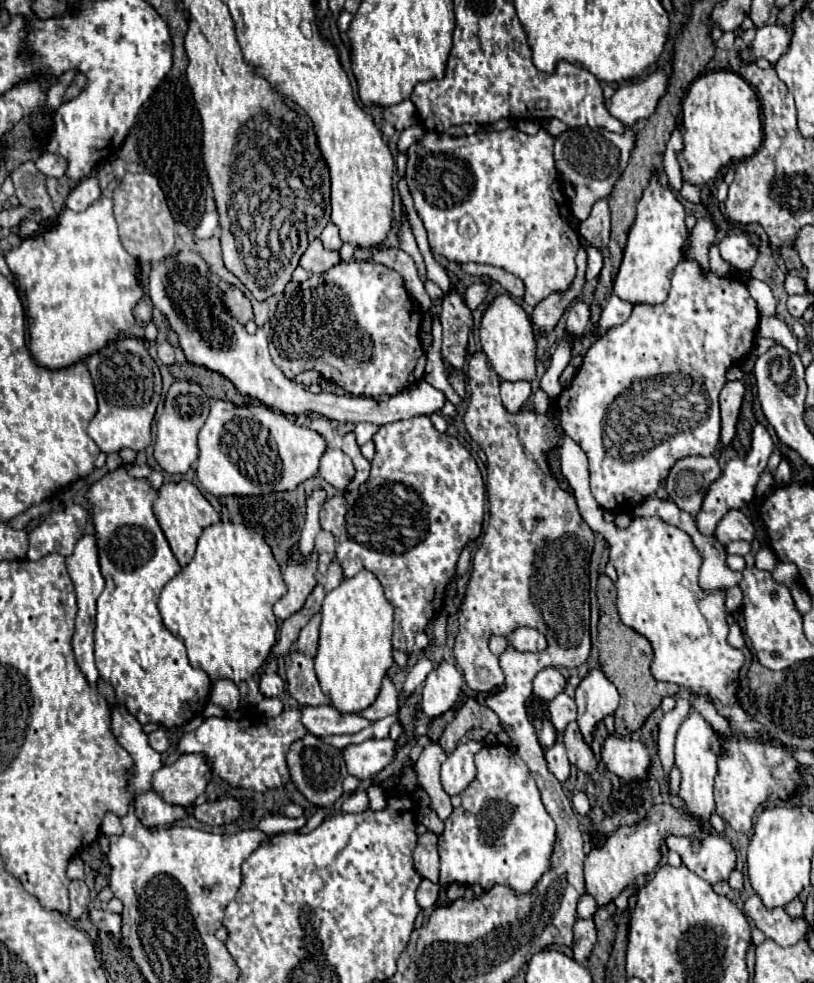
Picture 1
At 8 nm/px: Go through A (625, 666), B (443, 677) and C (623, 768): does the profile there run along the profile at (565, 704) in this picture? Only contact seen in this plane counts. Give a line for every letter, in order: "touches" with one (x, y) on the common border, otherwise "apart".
A: apart
B: apart
C: apart

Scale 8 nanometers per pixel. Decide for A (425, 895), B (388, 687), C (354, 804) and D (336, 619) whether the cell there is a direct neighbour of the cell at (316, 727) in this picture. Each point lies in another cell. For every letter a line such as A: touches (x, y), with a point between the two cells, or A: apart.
A: apart
B: touches (365, 717)
C: apart
D: touches (341, 712)

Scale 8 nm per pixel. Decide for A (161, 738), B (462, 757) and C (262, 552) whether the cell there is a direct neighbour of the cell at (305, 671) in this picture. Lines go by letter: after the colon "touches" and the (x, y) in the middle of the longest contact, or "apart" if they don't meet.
A: apart
B: apart
C: apart

